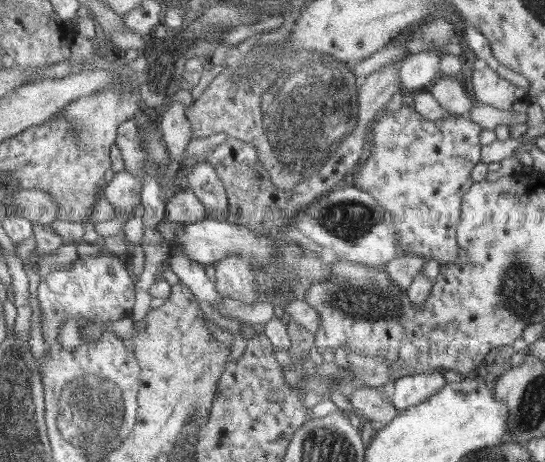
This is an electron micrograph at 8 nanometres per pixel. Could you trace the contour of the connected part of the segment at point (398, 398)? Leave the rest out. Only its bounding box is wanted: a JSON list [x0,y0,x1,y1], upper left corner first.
[391,372,446,412]

